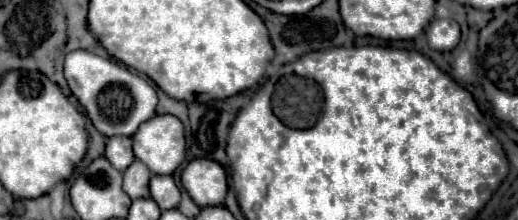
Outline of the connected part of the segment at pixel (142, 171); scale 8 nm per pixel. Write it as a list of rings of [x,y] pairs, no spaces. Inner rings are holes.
[[[133,161],[133,165],[129,165],[129,169],[123,173],[123,189],[131,199],[149,197],[149,179],[149,169],[141,161]]]

